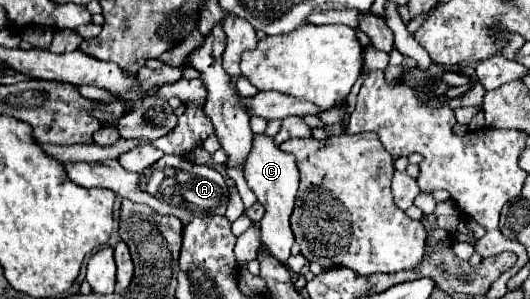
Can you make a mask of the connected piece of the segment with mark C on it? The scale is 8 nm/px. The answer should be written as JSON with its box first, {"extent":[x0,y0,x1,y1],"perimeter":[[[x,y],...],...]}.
{"extent":[244,133,298,263],"perimeter":[[[258,133],[252,139],[252,153],[248,157],[248,169],[244,169],[244,177],[250,185],[250,189],[256,193],[258,201],[266,207],[266,215],[260,221],[260,237],[262,247],[272,253],[276,259],[286,263],[290,257],[290,249],[294,245],[294,233],[290,229],[290,213],[294,207],[294,197],[298,189],[298,167],[296,157],[284,153],[272,137]]]}

